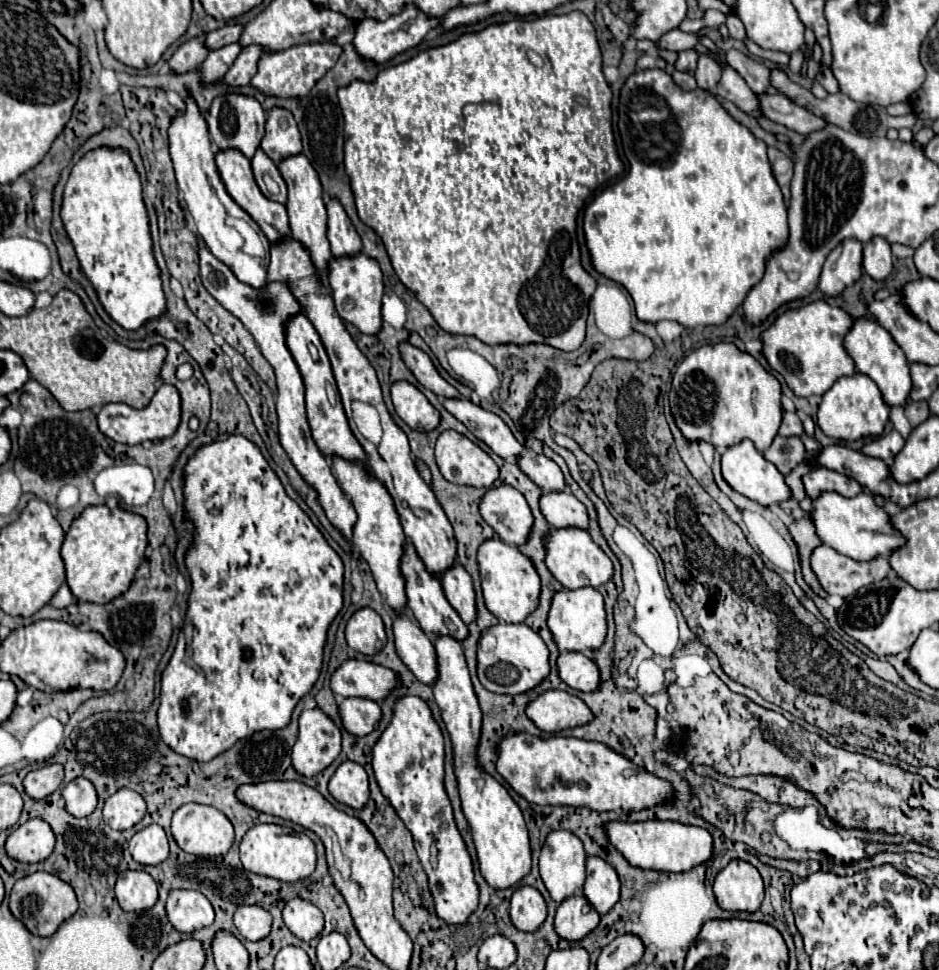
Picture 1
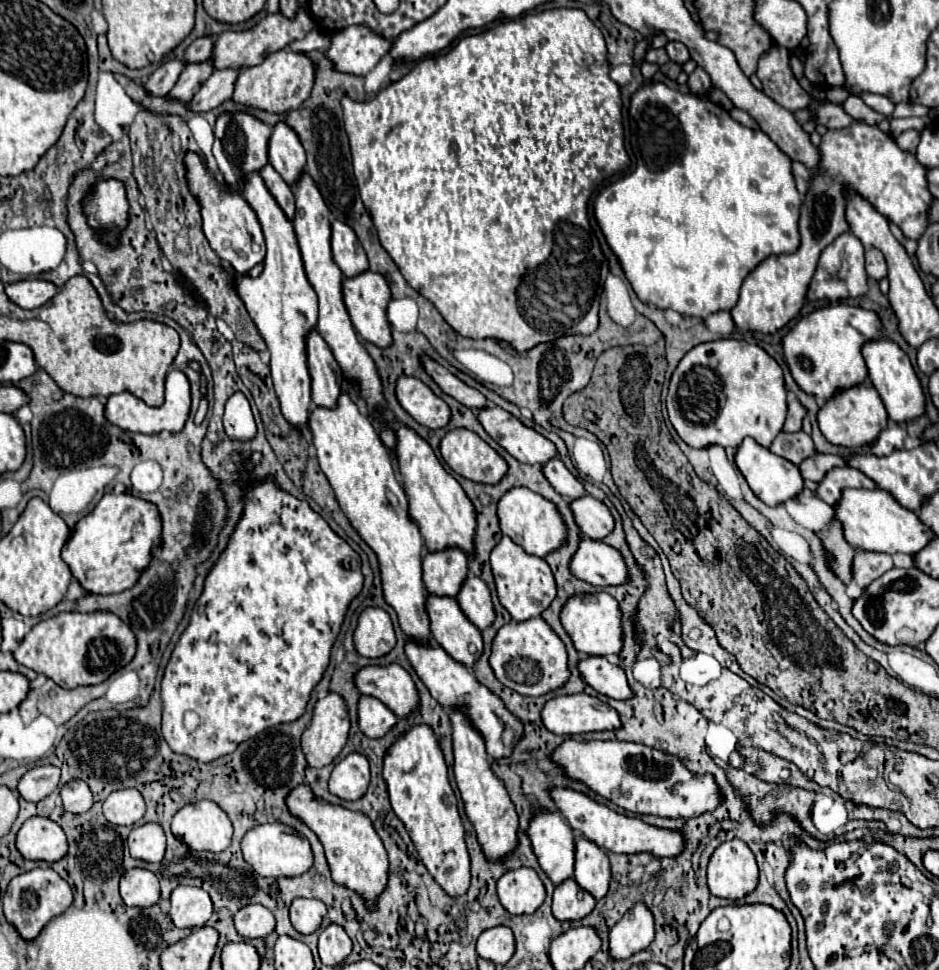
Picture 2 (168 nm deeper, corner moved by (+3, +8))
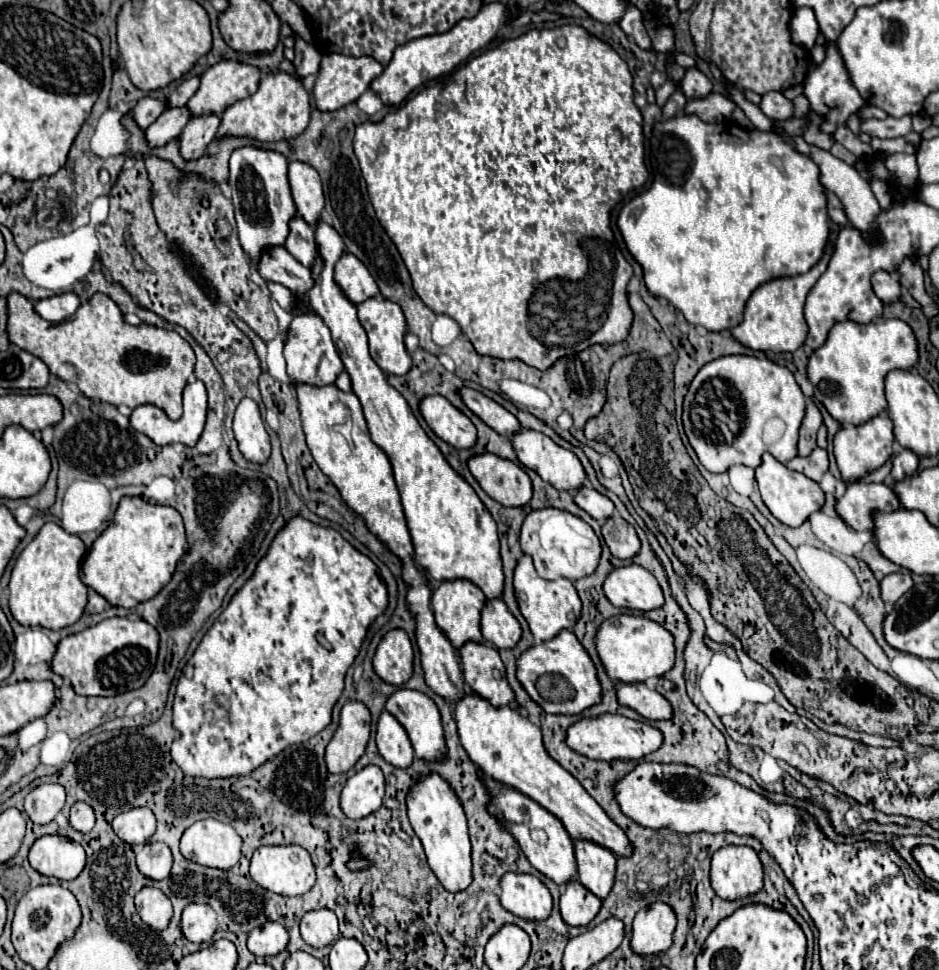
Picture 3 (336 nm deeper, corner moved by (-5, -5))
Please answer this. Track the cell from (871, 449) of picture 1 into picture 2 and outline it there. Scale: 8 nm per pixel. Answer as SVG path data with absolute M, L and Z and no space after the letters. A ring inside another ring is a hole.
M900 425L888 427L888 429L884 429L884 431L878 435L876 443L872 445L872 453L874 453L876 457L890 455L892 451L904 447L904 439L906 439L906 429L904 429L904 427L900 427Z

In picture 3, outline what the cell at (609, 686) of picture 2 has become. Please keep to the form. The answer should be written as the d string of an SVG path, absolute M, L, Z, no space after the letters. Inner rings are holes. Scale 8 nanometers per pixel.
M616 682L616 696L622 706L636 710L646 720L666 720L672 718L670 702L660 696L656 690L650 690L644 682L642 684L622 684Z

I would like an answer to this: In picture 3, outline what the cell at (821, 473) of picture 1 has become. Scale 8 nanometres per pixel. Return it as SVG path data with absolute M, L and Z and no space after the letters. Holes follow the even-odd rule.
M848 484L844 496L836 502L838 516L858 532L872 530L872 510L892 512L900 508L900 502L886 484Z

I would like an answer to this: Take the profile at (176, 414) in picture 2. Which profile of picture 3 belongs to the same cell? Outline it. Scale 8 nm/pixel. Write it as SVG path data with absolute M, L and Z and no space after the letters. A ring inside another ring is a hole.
M192 378L184 388L184 414L180 420L172 422L160 408L150 406L150 404L142 404L142 406L134 408L130 414L130 426L136 432L146 434L158 446L166 446L166 444L174 444L174 442L194 446L204 430L204 422L206 422L206 388L204 388L204 382L200 382L196 378Z

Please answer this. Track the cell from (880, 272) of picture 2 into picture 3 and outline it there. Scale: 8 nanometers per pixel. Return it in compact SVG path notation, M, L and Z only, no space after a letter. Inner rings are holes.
M878 270L872 276L872 288L876 292L876 296L882 302L896 302L900 298L902 286L900 280L894 272L886 272L886 270Z

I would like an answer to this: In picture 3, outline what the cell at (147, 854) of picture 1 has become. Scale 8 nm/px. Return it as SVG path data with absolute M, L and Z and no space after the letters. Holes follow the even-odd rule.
M148 842L136 854L138 870L150 880L164 880L170 876L172 868L172 852L162 842Z

